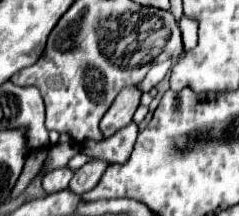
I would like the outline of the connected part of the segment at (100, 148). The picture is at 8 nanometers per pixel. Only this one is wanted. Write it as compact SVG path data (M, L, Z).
M129 122L125 128L121 128L117 134L113 134L107 140L85 140L81 146L81 152L89 158L105 158L109 164L113 162L125 162L133 150L133 144L139 136L137 122Z

